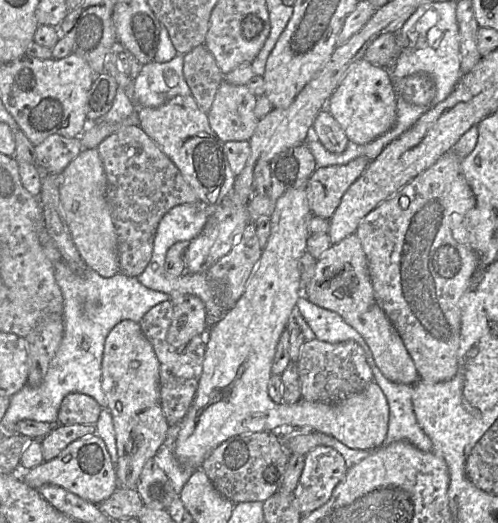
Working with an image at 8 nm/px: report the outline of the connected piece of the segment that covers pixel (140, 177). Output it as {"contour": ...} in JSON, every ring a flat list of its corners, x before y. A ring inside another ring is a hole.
{"contour":[[139,125,119,129,96,149,107,179,106,200,117,235,120,273,137,277,150,262,161,218,176,205,199,201,178,168]]}

